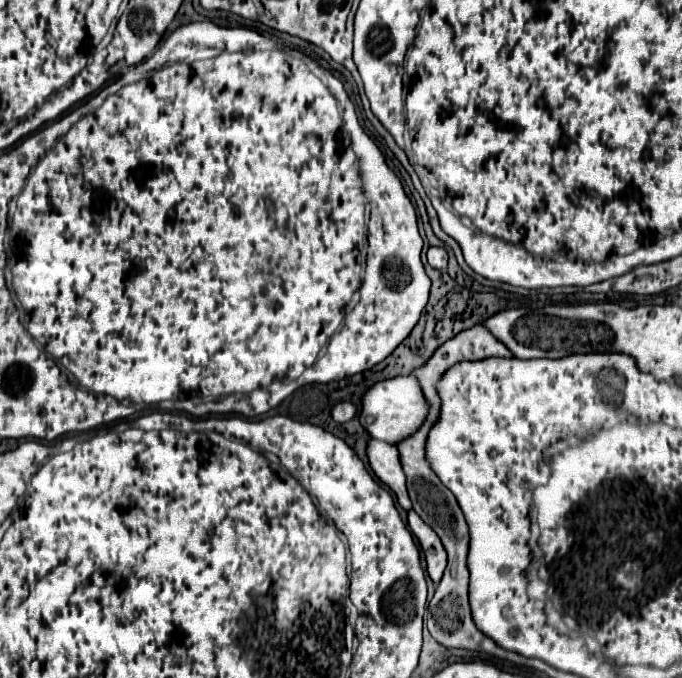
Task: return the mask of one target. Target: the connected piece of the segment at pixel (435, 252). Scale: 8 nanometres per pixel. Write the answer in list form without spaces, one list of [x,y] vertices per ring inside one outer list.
[[[431,246],[427,250],[427,262],[437,270],[447,270],[447,252],[443,248]]]

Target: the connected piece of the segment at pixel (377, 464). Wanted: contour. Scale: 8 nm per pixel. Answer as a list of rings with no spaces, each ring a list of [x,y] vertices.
[[[371,438],[367,444],[367,458],[369,458],[369,466],[375,472],[375,476],[395,492],[399,506],[403,510],[411,510],[411,500],[407,496],[405,474],[399,464],[397,448],[387,442]]]

